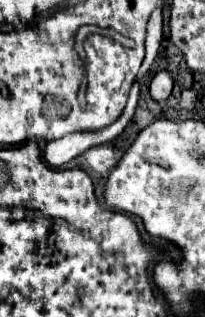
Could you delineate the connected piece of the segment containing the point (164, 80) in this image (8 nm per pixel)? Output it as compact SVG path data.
M158 72L154 74L152 78L152 84L150 84L150 96L156 100L156 102L166 102L168 96L172 94L172 76L168 72Z

